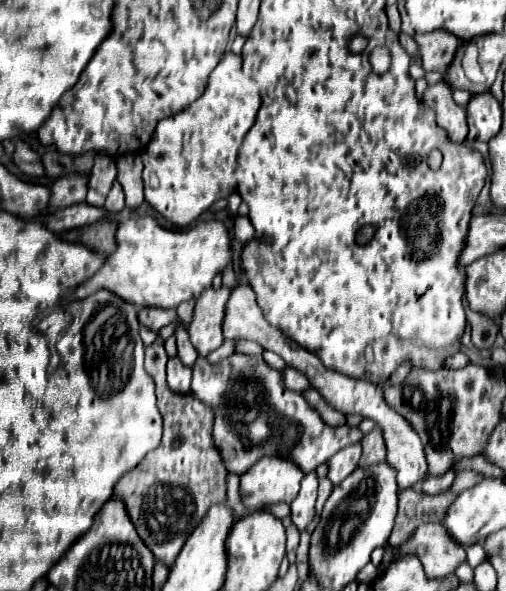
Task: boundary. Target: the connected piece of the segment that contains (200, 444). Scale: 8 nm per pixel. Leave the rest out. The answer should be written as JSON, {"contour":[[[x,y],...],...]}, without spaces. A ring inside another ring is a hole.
{"contour":[[[156,338],[152,346],[146,348],[146,372],[152,376],[156,384],[156,396],[158,396],[158,410],[164,418],[164,436],[156,450],[148,452],[146,458],[128,474],[120,478],[120,482],[114,488],[114,494],[120,494],[128,506],[128,514],[136,526],[136,532],[144,540],[144,544],[152,550],[152,554],[166,562],[166,566],[172,566],[178,552],[182,550],[186,538],[192,534],[192,530],[200,524],[206,510],[212,504],[226,500],[226,476],[228,470],[224,468],[224,462],[220,458],[220,452],[214,446],[212,440],[212,410],[200,402],[194,404],[194,410],[190,404],[184,402],[184,398],[176,392],[172,392],[166,384],[166,350],[164,340]]]}

